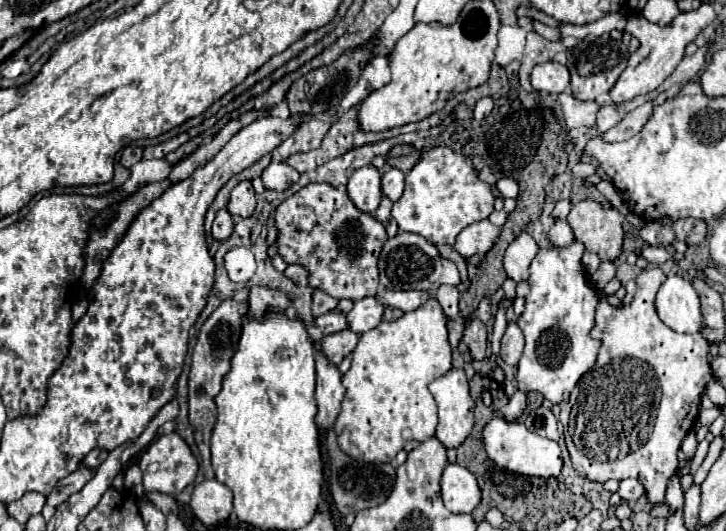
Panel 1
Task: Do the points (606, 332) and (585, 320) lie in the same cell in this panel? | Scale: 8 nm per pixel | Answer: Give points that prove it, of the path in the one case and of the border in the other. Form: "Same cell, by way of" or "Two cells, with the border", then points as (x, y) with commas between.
Two cells, with the border (579, 380), (595, 365), (599, 350), (601, 349), (601, 340), (591, 336), (591, 332), (595, 327), (595, 312), (603, 294)

